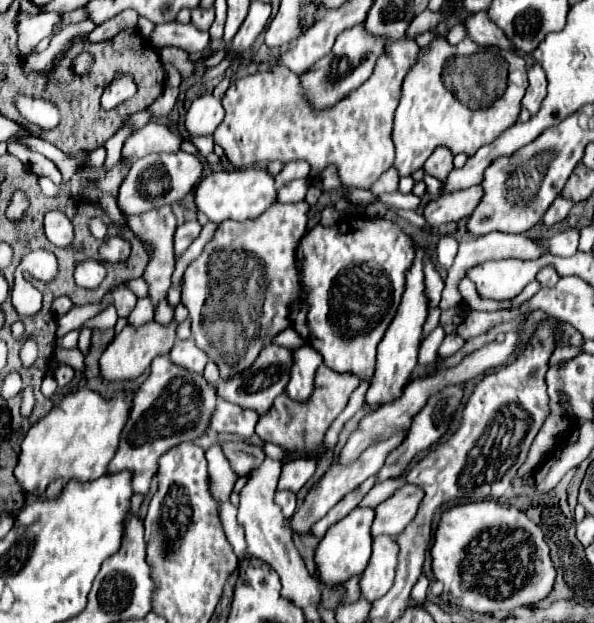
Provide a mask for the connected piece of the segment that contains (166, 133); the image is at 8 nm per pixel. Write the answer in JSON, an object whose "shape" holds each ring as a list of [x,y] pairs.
{"shape":[[[152,120],[126,140],[122,156],[134,162],[150,152],[178,152],[182,148],[182,142],[184,142],[182,134],[174,130],[170,124]]]}

